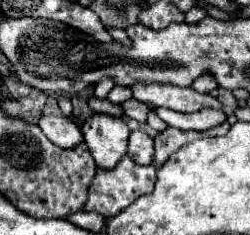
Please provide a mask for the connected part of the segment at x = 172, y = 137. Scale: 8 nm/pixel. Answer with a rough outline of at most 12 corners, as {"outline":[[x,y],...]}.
{"outline":[[229,123],[207,131],[181,131],[169,127],[155,137],[153,161],[161,167],[185,143],[217,137]]}

